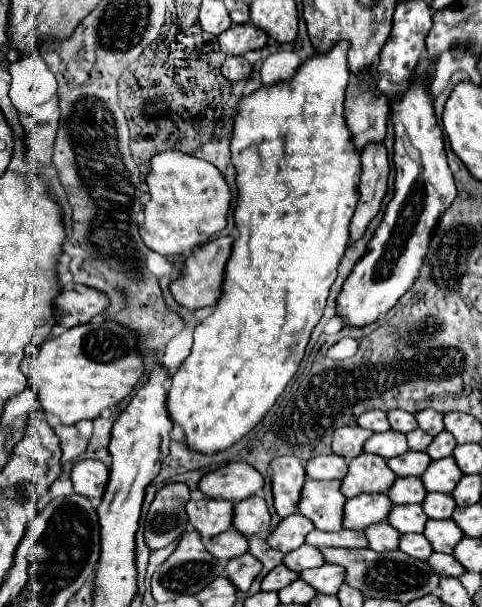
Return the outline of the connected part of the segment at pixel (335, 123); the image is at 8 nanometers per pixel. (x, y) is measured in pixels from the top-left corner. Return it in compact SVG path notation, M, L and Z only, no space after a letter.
M340 41L334 45L328 53L314 53L308 57L294 73L292 79L280 81L274 85L262 85L260 89L242 95L238 103L238 111L234 115L234 131L230 137L230 153L232 153L232 165L236 169L236 187L238 187L238 197L234 205L234 223L238 229L238 237L234 239L232 245L232 257L228 259L224 267L224 281L222 281L222 295L214 307L214 311L194 327L194 345L190 355L184 359L180 369L172 375L172 385L168 391L168 411L174 423L182 425L186 433L186 443L188 447L212 455L216 451L222 451L236 441L240 441L252 427L258 425L258 421L268 413L268 409L276 403L278 395L284 391L292 375L298 371L300 361L304 357L306 343L310 339L312 329L322 317L330 285L336 279L336 269L340 265L340 259L344 257L344 251L350 241L350 219L354 215L354 209L358 205L360 193L358 193L358 181L360 181L360 153L352 145L352 133L346 125L344 117L344 93L348 87L348 59L346 53L350 49L348 41Z

